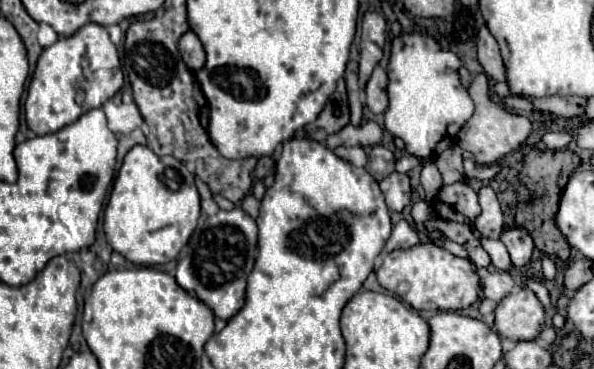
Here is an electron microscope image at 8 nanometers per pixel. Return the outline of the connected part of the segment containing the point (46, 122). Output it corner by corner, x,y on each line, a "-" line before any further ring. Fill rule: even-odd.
88,23
72,37
60,37
54,45
40,53
24,103
26,123
36,135
60,131
88,109
102,107
102,103
108,101
122,87
122,83
124,75
118,51
110,41
106,27

